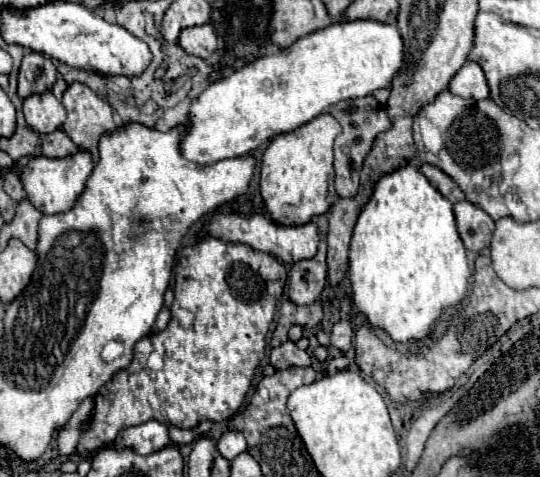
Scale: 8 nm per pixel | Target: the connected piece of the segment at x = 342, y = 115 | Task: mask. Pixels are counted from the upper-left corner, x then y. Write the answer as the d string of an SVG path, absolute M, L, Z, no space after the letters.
M373 95L333 103L327 113L331 113L343 127L343 133L335 139L335 191L339 193L339 197L355 197L359 189L359 171L363 167L363 161L369 155L375 137L391 129L391 119L385 107L377 103Z

